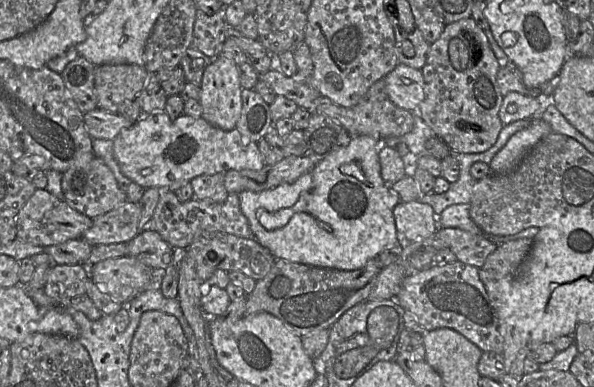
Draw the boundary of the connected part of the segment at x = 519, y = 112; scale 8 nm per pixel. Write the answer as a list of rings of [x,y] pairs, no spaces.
[[[511,91],[504,95],[499,118],[504,125],[518,120],[532,120],[541,113],[543,98]]]

